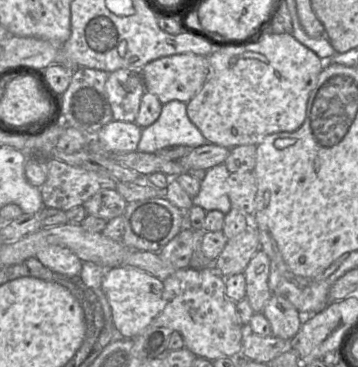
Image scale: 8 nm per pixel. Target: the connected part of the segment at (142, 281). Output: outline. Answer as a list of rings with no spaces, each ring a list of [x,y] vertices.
[[[119,265],[105,269],[103,290],[109,301],[116,335],[133,338],[144,330],[164,308],[162,280],[132,266]]]

